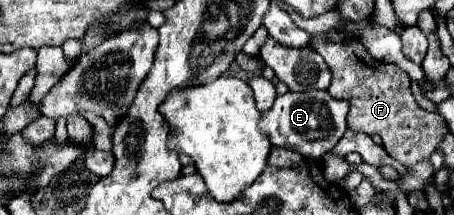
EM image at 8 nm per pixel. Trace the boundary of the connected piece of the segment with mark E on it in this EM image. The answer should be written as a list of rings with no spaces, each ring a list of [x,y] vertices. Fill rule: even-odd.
[[[328,91],[286,93],[276,97],[272,109],[262,113],[260,131],[268,135],[270,143],[276,147],[292,149],[308,159],[320,159],[320,155],[334,149],[340,137],[344,135],[348,107],[348,101],[334,99],[332,95],[328,95]]]

